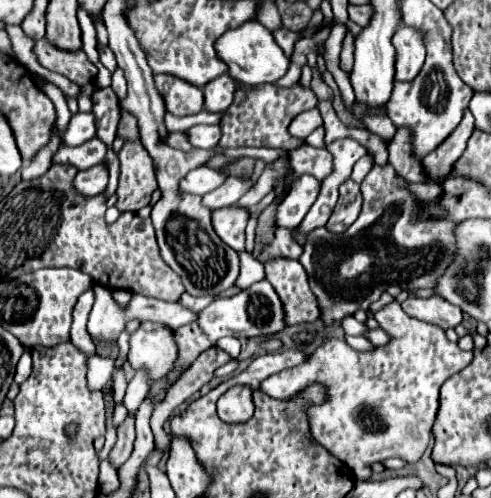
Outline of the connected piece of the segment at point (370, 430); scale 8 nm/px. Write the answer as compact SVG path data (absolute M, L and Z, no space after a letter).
M398 301L380 309L376 313L376 321L380 329L384 329L390 335L390 341L386 345L362 353L352 349L342 339L328 339L326 343L318 345L318 349L302 365L284 369L262 381L262 392L268 393L272 399L278 401L294 399L296 395L304 393L304 389L310 387L312 383L320 383L326 389L326 401L322 405L306 407L310 433L336 459L348 465L354 471L356 479L360 481L372 475L370 465L376 461L384 461L388 457L400 457L408 463L416 463L424 455L428 441L432 437L432 425L438 413L438 391L442 383L450 375L462 371L472 361L472 351L462 351L458 343L450 343L446 339L444 329L440 329L438 325L418 321L406 315Z

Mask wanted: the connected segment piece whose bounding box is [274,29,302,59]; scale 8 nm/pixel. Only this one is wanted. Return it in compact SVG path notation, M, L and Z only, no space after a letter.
M280 29L274 33L274 39L276 43L284 49L284 53L288 55L288 58L291 59L292 51L294 51L294 43L302 37L301 32L290 31L290 29Z

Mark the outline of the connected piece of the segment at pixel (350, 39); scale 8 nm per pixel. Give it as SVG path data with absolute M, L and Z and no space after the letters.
M346 31L344 43L342 43L342 57L340 57L340 69L350 73L354 65L354 35L350 31Z

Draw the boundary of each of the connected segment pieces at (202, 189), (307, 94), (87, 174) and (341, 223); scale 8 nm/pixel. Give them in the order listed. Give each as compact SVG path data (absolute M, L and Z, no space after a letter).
M198 167L192 169L182 181L180 187L188 193L196 193L196 195L206 195L212 189L218 189L224 181L226 181L226 173L218 171L218 169L210 169L210 167Z
M300 83L288 89L280 89L274 85L238 89L234 103L226 109L220 121L220 147L282 147L286 151L292 151L300 147L304 141L290 137L288 125L298 113L308 111L312 107L316 107L316 95L312 89L300 87Z
M102 161L102 163L90 169L78 172L73 185L75 189L78 189L86 197L92 197L92 195L102 193L106 189L106 185L108 185L108 169L106 169L106 163Z
M352 179L344 181L340 185L340 197L330 221L326 223L326 229L332 229L332 233L344 233L344 229L348 229L348 225L352 225L358 219L360 207L362 207L360 185L354 183Z

